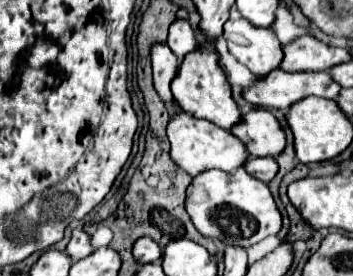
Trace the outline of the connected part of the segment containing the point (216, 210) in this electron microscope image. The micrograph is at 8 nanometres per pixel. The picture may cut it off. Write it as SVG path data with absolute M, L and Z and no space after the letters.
M239 168L233 174L223 174L221 170L207 170L193 178L187 192L187 212L195 228L213 240L225 240L225 244L235 244L249 248L267 236L279 234L283 226L281 212L273 200L269 186L247 170Z

